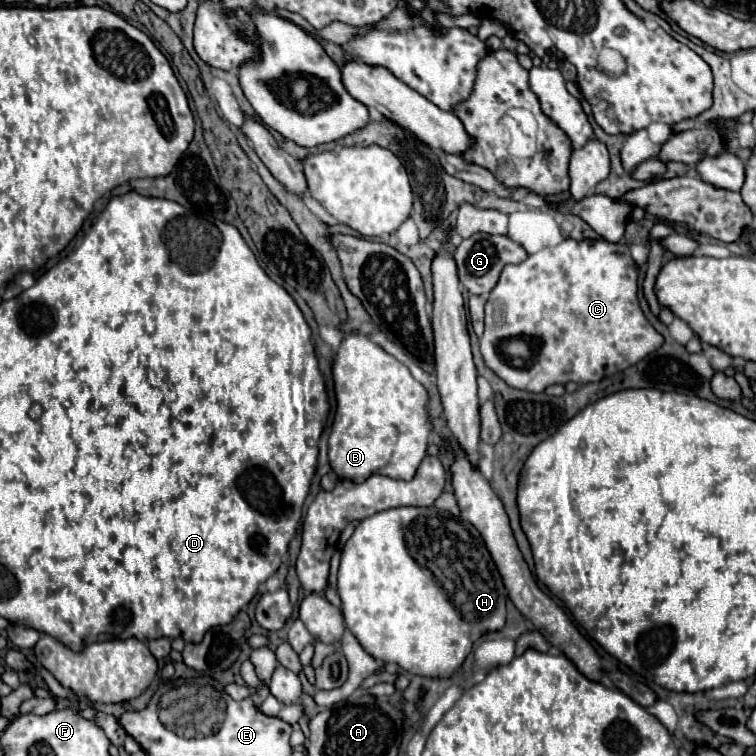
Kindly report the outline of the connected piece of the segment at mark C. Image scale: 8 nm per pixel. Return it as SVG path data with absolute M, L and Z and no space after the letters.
M566 238L560 244L556 244L554 248L540 250L540 252L528 256L524 262L508 264L508 268L504 268L496 288L490 292L488 302L486 302L486 330L484 330L484 336L480 338L480 352L484 356L486 366L490 370L494 370L494 374L500 376L508 386L518 388L518 390L526 390L526 392L544 392L552 384L598 382L598 380L606 378L606 376L614 374L618 370L618 366L622 366L622 370L624 370L624 368L640 362L644 356L658 350L662 344L664 344L664 336L654 330L654 326L646 320L644 312L640 310L640 302L638 302L638 270L636 270L634 258L630 256L628 244L624 240L612 244L612 242L606 242L606 240L580 240L578 242L578 240Z

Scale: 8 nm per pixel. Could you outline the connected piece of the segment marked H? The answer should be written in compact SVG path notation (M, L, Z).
M428 506L428 508L392 508L392 510L376 512L376 514L368 516L368 518L364 518L354 528L350 540L342 548L342 560L340 560L340 568L338 568L338 584L336 584L336 588L338 588L338 596L342 600L342 614L344 614L346 626L358 638L362 648L370 656L374 656L376 660L398 664L406 672L418 674L418 676L446 678L446 676L458 672L464 658L470 654L472 644L482 634L492 632L492 630L500 630L504 626L504 622L506 622L506 596L508 596L508 592L506 592L506 588L502 584L502 578L500 578L488 550L486 550L486 544L484 544L482 536L466 520L462 520L462 518L454 520L450 514L446 514L444 510L434 508L434 506Z

